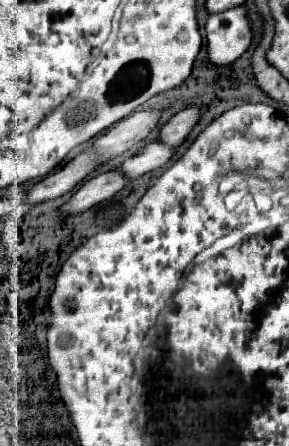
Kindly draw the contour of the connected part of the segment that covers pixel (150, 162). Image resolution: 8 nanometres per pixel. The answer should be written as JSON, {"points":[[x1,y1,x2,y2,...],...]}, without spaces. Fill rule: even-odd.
{"points":[[153,141,143,151,129,157,125,163,121,163,119,169,123,169,125,173,129,173,131,179,135,179,135,177,141,177,143,173,163,167,173,157,173,153,175,153,173,147,165,145,163,141]]}

